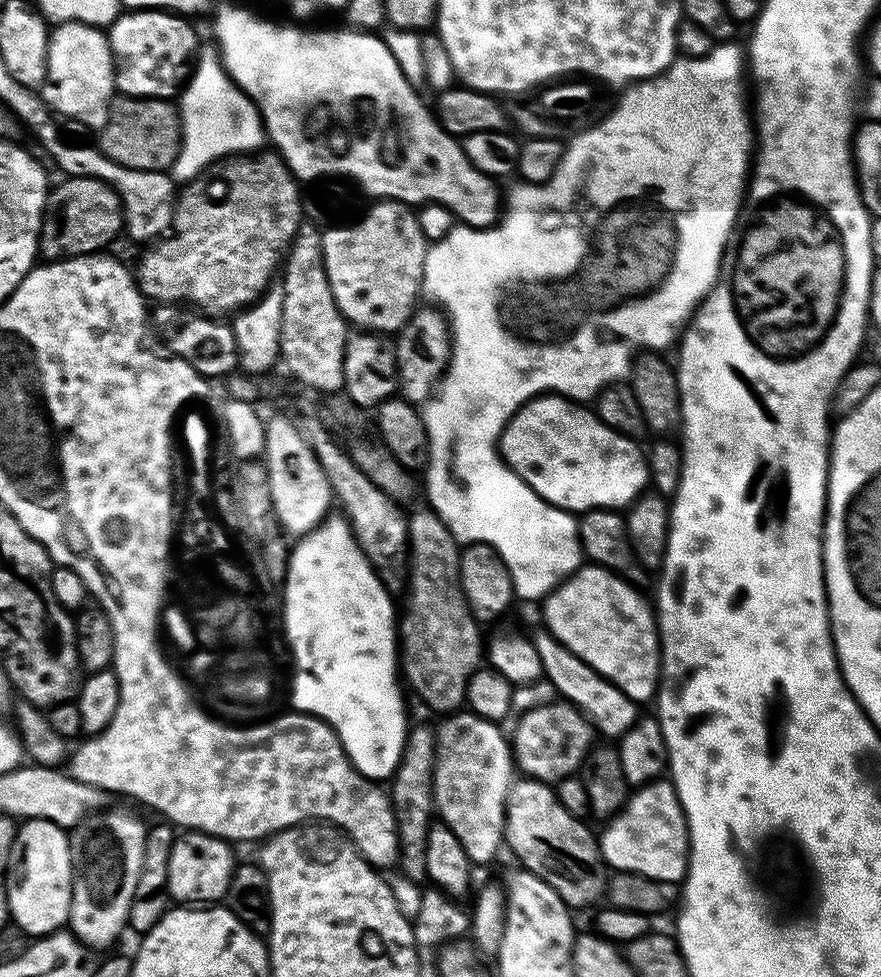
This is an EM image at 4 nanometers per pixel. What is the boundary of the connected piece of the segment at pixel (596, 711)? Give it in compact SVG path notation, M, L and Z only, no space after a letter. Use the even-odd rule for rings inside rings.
M546 636L536 644L538 655L542 662L545 677L556 686L557 690L569 703L572 703L591 723L595 729L606 736L616 739L623 737L635 725L636 708L633 702L620 690L613 681L606 679L593 671L588 664L564 648L553 637Z

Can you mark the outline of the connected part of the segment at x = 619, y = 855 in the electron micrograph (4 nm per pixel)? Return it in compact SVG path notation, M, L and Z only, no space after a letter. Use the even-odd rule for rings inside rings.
M644 786L639 789L640 792L628 804L628 812L624 812L608 829L604 832L604 837L599 837L601 857L609 865L612 864L618 868L621 873L635 874L638 877L645 877L652 882L661 882L672 884L675 880L683 881L685 879L690 863L690 837L688 835L688 822L684 815L683 808L676 798L675 791L667 790L663 792L660 788L654 786Z

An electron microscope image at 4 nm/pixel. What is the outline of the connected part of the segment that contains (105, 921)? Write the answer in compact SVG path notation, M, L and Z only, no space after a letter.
M112 808L112 816L109 817L108 824L116 835L122 867L119 884L113 893L115 896L106 904L98 904L93 901L95 899L86 887L77 887L73 891L71 909L68 912L69 931L89 949L106 947L121 932L124 924L127 925L132 905L137 899L136 890L148 853L146 826L142 821L126 814L122 808Z

